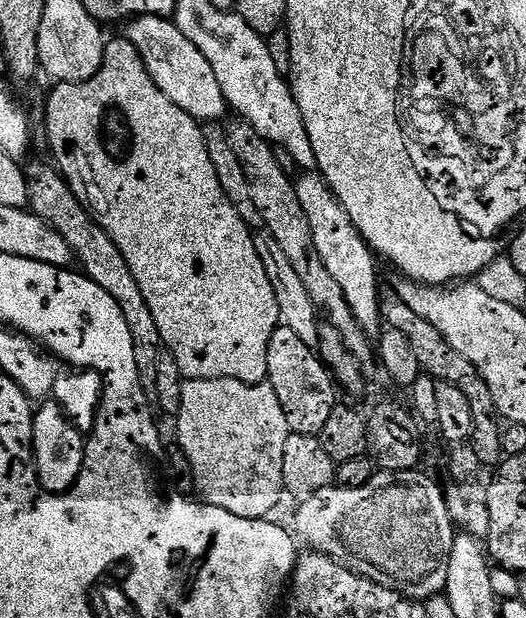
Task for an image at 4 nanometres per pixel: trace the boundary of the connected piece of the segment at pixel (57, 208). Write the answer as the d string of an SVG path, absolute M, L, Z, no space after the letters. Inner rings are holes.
M28 162L25 167L27 176L27 202L29 210L38 218L47 222L53 230L68 242L77 263L83 267L82 274L92 279L121 309L125 317L125 325L129 325L129 333L133 337L133 361L137 361L139 383L144 391L154 392L157 381L157 361L165 353L161 333L157 333L157 321L153 321L153 313L149 313L149 305L145 305L145 297L141 297L141 289L117 245L105 233L105 229L98 226L91 217L91 212L80 203L73 193L66 179L54 166L46 167L43 163Z

